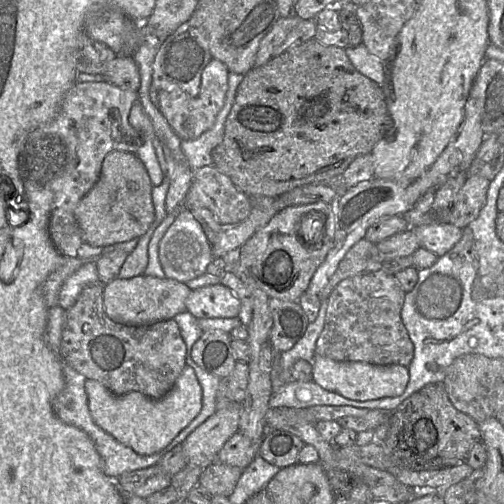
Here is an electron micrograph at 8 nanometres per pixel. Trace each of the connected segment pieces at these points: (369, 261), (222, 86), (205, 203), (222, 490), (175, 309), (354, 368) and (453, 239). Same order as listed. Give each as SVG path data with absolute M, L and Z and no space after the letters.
M366 239L357 242L339 263L336 271L321 293L321 300L328 298L337 284L349 277L383 268L377 244Z
M213 58L202 72L197 97L190 96L180 88L159 92L159 110L181 140L195 140L214 125L216 117L225 103L229 74L227 66Z
M214 165L204 166L192 172L191 185L184 205L188 210L207 208L224 225L243 221L252 210L250 197Z
M216 462L203 469L198 484L213 495L229 497L242 473L240 467Z
M139 275L128 279L115 278L104 286L103 301L107 316L114 322L145 326L155 322L174 319L186 309L186 300L192 289L186 283L167 277L158 278Z
M315 355L313 358L313 380L323 389L355 401L368 401L400 396L409 382L409 371L402 365L374 365L364 362L336 361Z
M431 224L413 228L420 241L420 247L424 247L440 257L453 248L462 237L463 229L451 224Z

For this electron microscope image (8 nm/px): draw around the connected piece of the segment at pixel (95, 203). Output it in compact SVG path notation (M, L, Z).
M109 152L103 160L97 183L75 210L84 241L92 246L104 247L141 237L155 219L152 187L148 171L136 153Z

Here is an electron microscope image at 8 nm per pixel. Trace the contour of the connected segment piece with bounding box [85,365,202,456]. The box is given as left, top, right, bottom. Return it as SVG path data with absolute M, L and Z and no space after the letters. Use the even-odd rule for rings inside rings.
M185 366L173 387L161 398L152 399L139 392L116 396L96 380L86 379L85 391L94 422L117 441L139 455L164 453L172 440L200 412L202 388L194 370Z

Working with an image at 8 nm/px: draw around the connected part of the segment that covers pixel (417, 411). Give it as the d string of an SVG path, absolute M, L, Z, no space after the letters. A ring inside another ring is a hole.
M431 383L405 399L389 418L390 429L383 442L385 455L395 466L428 471L465 463L472 447L482 441L478 422L451 403L441 383Z

